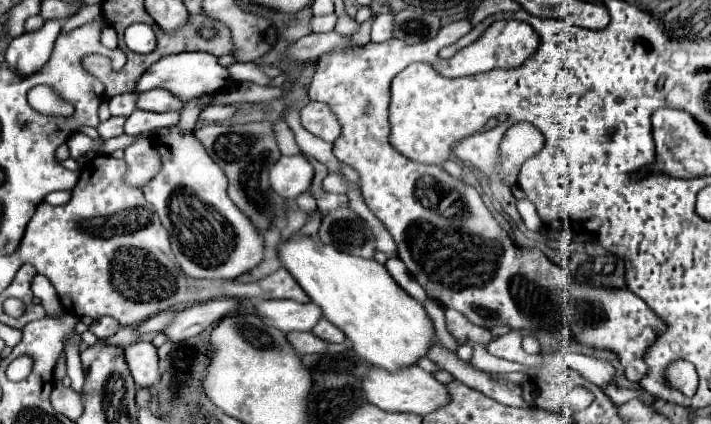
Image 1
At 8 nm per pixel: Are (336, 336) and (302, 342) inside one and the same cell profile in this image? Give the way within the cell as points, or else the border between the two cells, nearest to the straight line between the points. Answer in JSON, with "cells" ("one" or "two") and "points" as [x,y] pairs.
{"cells":"two","points":[[311,332],[314,333],[316,337],[319,337],[320,339],[327,341],[331,346]]}

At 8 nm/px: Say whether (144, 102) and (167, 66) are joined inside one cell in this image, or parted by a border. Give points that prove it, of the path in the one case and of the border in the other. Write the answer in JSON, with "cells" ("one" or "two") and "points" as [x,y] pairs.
{"cells":"two","points":[[139,94],[160,88],[172,92],[173,96],[185,102]]}

